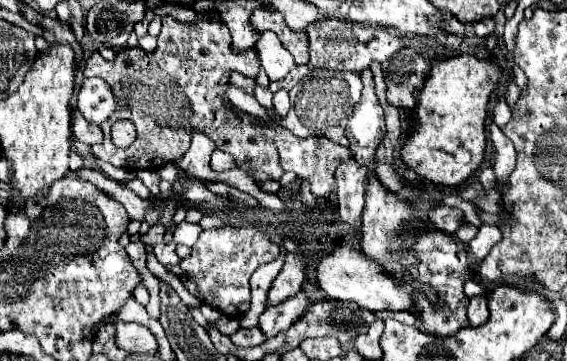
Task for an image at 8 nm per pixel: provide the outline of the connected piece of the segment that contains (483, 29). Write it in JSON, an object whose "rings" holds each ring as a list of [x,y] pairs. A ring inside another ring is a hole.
{"rings":[[[484,18],[484,20],[480,20],[480,22],[476,22],[474,24],[474,32],[476,32],[476,36],[480,36],[480,38],[486,38],[488,34],[492,34],[494,32],[494,20],[492,18]]]}

